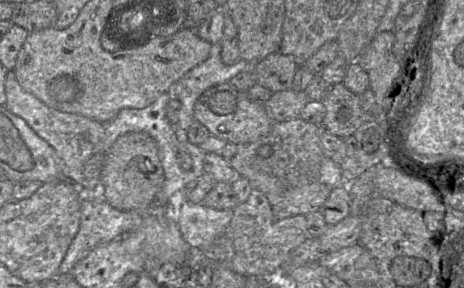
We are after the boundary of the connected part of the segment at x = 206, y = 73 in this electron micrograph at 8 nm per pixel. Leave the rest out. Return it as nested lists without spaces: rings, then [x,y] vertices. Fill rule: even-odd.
[[[220,44],[212,45],[209,57],[201,64],[195,66],[194,68],[186,72],[172,86],[172,97],[176,97],[177,99],[179,99],[181,103],[179,120],[177,124],[173,126],[175,127],[175,132],[176,132],[179,143],[181,144],[182,147],[184,147],[189,152],[193,160],[191,172],[194,173],[194,176],[192,177],[192,179],[188,181],[188,183],[195,180],[196,178],[200,177],[201,175],[205,173],[204,159],[205,159],[206,152],[203,149],[201,149],[199,145],[191,143],[187,137],[187,131],[190,125],[194,121],[194,105],[196,100],[205,90],[215,85],[229,82],[238,73],[241,73],[243,71],[253,71],[254,73],[254,64],[255,63],[250,63],[243,59],[240,59],[237,63],[233,65],[226,65],[222,62],[222,59],[220,56]]]

